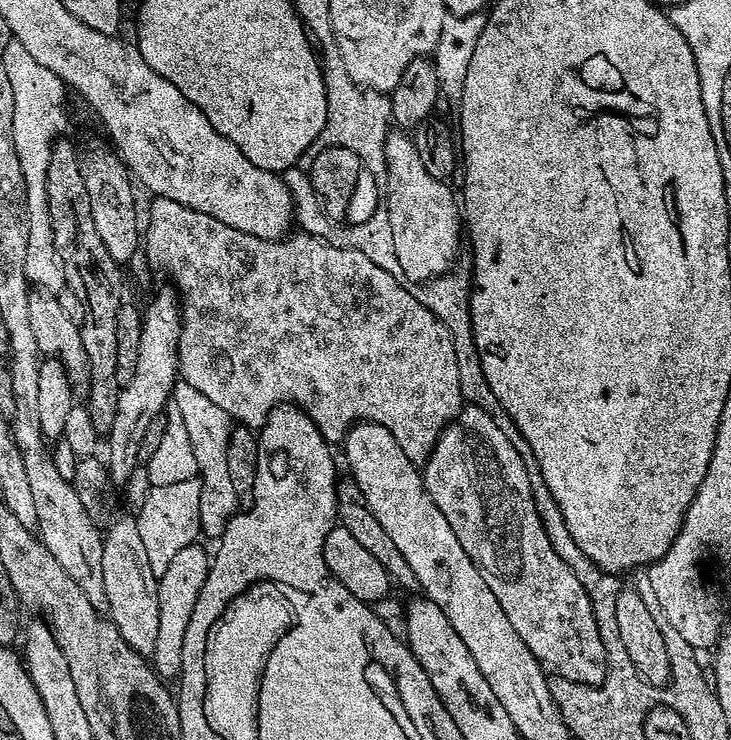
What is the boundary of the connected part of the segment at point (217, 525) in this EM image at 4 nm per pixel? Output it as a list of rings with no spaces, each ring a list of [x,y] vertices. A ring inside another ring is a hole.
[[[179,379],[176,387],[173,388],[172,402],[175,408],[181,411],[182,418],[185,419],[187,434],[190,436],[191,446],[194,450],[195,462],[198,478],[200,481],[199,490],[199,522],[200,533],[203,539],[212,541],[212,544],[219,543],[226,524],[237,509],[236,496],[232,481],[228,474],[227,450],[231,440],[232,427],[230,428],[230,416],[210,400],[208,394],[203,390],[190,386],[184,379]]]

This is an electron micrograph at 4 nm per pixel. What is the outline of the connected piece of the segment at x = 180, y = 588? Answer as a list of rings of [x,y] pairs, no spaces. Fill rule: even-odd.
[[[195,543],[178,550],[178,554],[174,554],[174,562],[170,562],[170,566],[158,580],[156,597],[158,598],[160,625],[158,626],[158,642],[154,653],[154,660],[157,660],[157,664],[154,664],[154,668],[164,678],[167,676],[179,677],[183,642],[187,637],[191,618],[198,612],[200,592],[203,589],[203,583],[206,582],[210,565],[209,554],[207,556],[200,547],[199,543]]]

